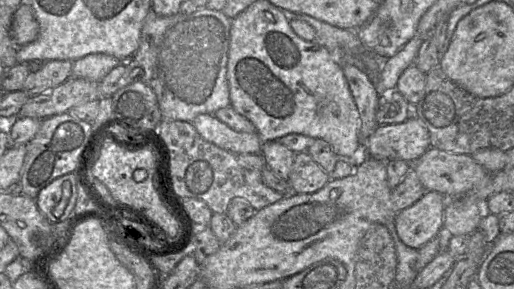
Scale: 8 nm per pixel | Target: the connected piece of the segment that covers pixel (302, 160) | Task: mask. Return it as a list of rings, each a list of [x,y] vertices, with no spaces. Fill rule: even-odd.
[[[301,152],[295,154],[288,181],[293,193],[314,193],[330,181],[330,176],[308,152]]]

